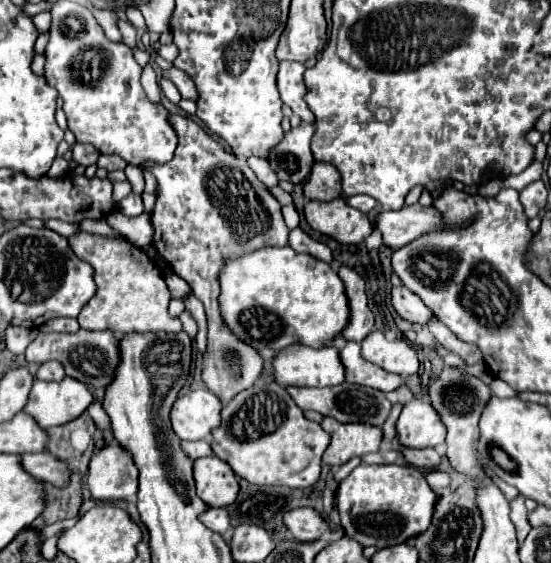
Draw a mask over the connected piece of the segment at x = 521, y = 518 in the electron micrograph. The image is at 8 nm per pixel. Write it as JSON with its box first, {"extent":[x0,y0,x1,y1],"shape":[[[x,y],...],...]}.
{"extent":[510,496,531,544],"shape":[[[518,496],[518,498],[510,501],[510,518],[516,527],[516,534],[518,543],[521,544],[531,530],[528,522],[528,510],[525,506],[525,498]]]}

